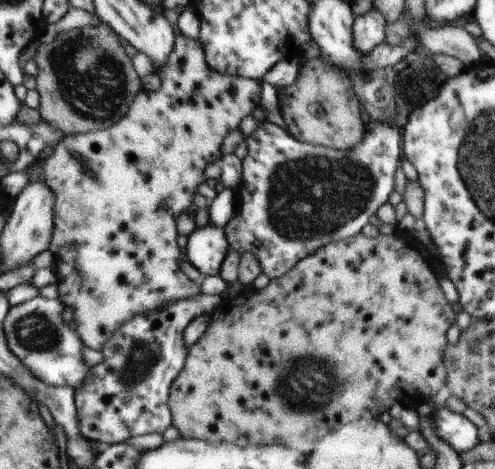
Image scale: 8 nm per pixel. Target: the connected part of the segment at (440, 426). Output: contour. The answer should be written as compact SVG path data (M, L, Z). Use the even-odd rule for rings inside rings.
M436 406L432 413L434 427L441 440L447 441L458 453L470 451L477 443L477 427L462 414Z

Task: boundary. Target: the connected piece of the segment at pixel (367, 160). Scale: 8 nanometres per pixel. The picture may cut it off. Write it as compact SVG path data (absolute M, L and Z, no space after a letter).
M368 120L366 126L366 134L362 136L358 144L347 150L332 149L331 147L324 147L323 145L316 145L313 143L306 143L297 140L285 127L277 126L271 122L263 122L260 128L257 128L253 134L246 138L248 144L248 153L242 161L242 176L237 184L236 192L239 196L239 206L236 215L227 223L226 235L230 242L231 248L235 249L240 255L245 253L254 253L261 263L263 273L269 279L281 279L290 270L297 267L303 259L309 255L313 255L320 248L332 242L342 241L343 239L350 239L355 236L367 222L369 218L376 214L376 211L382 204L388 202L388 196L393 192L393 172L399 166L399 130L397 124L387 124L387 122L371 122Z

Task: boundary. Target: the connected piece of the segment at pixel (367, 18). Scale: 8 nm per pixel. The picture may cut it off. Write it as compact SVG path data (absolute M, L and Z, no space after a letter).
M370 9L352 19L352 47L364 55L374 46L384 42L384 18L382 14Z

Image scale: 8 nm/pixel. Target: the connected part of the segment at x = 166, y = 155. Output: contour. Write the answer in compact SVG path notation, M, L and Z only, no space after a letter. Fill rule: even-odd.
M180 30L177 32L177 38L174 51L170 54L170 59L157 72L162 80L161 86L152 91L142 89L135 97L129 112L112 127L91 131L88 133L79 133L76 135L67 135L55 148L53 154L50 154L42 163L29 165L25 172L29 176L29 183L33 181L45 181L56 194L56 203L54 208L54 238L49 250L53 252L56 258L56 268L60 276L58 287L60 290L60 300L74 308L76 316L76 330L82 337L82 341L88 347L102 350L104 344L114 335L114 332L134 318L135 315L160 309L167 303L177 299L184 299L191 295L200 293L199 286L194 281L187 278L187 274L181 270L179 261L184 253L183 238L177 232L177 218L193 204L193 196L197 194L197 188L201 182L207 180L205 176L206 168L213 163L220 163L222 146L228 134L237 131L239 124L250 114L255 113L262 103L262 82L255 79L246 79L238 76L224 75L215 72L207 62L206 49L201 40L194 39ZM75 152L82 157L85 164L81 164L73 154Z

